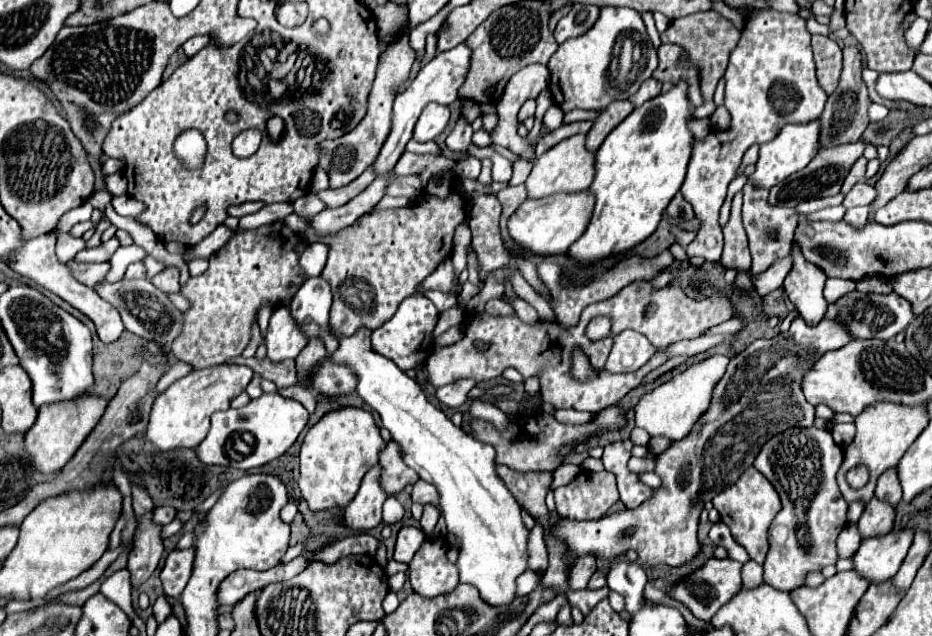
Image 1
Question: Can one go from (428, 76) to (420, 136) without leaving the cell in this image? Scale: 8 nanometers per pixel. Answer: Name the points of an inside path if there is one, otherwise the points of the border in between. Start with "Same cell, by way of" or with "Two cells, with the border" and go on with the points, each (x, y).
Two cells, with the border (413, 139), (416, 123), (427, 104), (431, 102), (444, 103), (445, 106), (449, 107)

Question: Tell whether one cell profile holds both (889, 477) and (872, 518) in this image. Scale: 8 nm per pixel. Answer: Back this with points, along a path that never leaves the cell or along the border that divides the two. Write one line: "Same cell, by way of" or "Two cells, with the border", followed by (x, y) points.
Two cells, with the border (874, 495), (877, 498), (879, 498), (879, 500), (888, 500), (894, 507), (896, 507)

